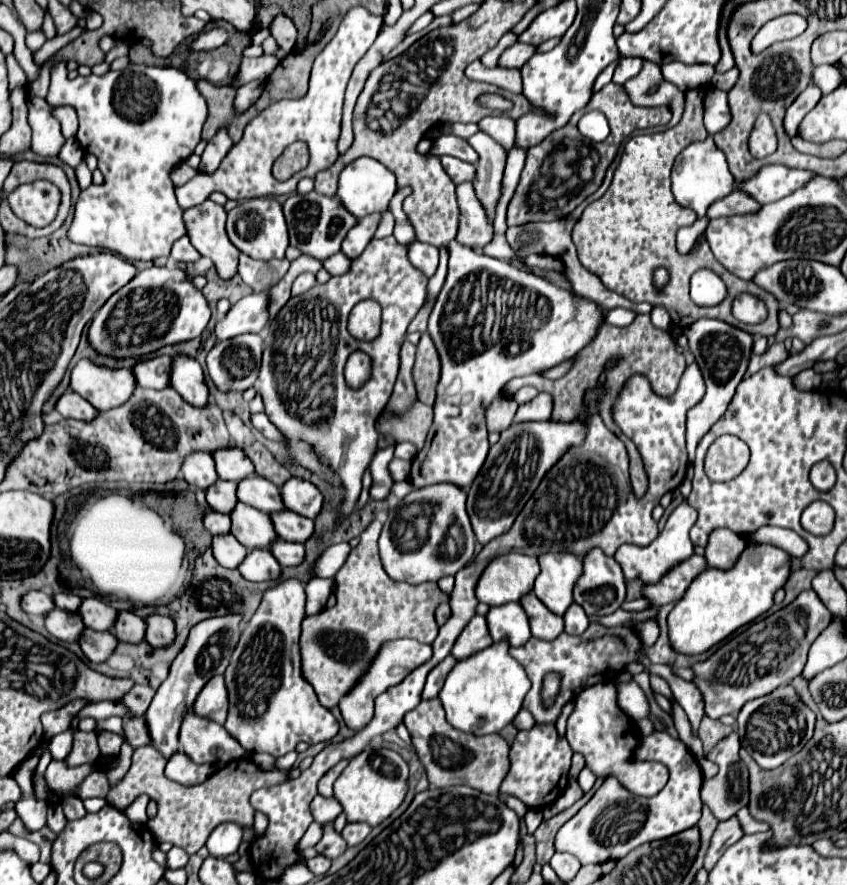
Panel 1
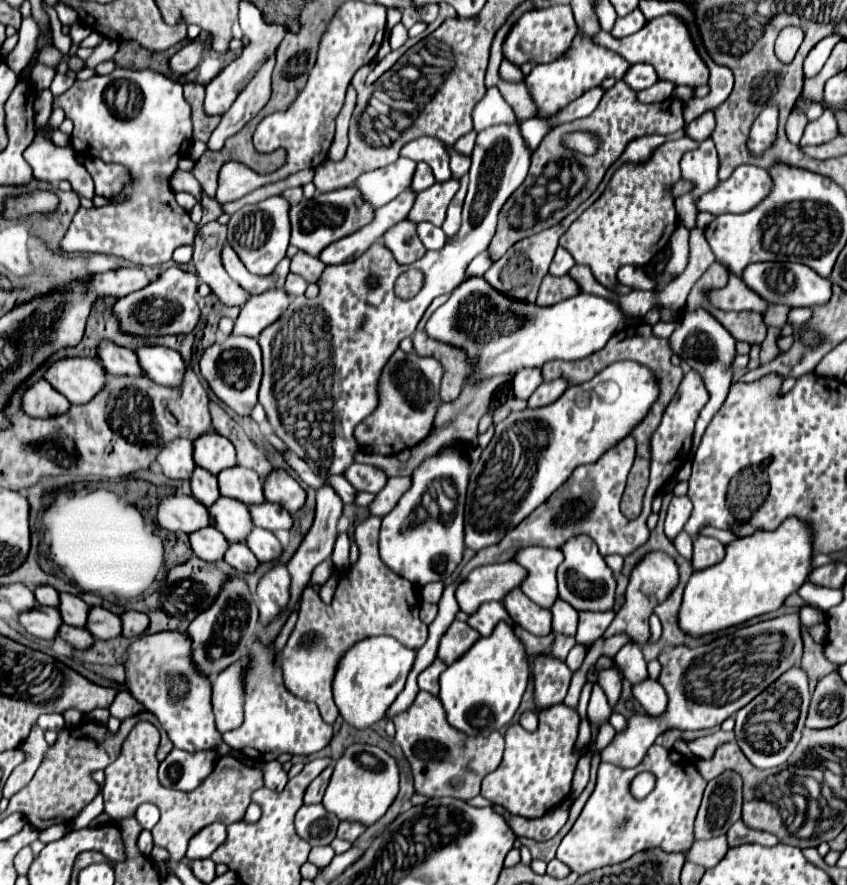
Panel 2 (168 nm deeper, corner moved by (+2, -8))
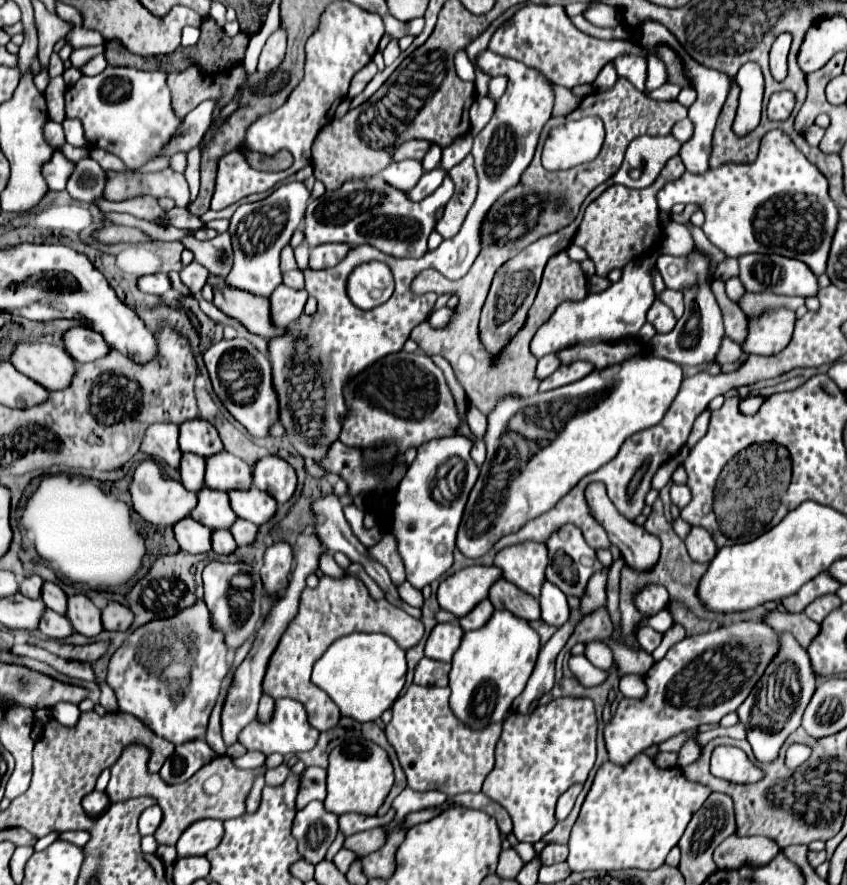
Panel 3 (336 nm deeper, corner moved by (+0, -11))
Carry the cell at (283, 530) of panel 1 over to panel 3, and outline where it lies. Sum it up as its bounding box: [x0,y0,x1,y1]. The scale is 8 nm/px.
[229,486,277,526]

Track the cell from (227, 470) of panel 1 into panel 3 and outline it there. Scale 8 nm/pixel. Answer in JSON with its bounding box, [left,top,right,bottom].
[179,418,223,458]

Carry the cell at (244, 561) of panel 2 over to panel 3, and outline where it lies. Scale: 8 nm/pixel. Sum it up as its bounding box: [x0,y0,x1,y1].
[211,530,237,554]

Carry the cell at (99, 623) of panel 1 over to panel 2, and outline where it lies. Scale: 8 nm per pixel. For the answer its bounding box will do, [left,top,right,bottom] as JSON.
[59,593,91,627]

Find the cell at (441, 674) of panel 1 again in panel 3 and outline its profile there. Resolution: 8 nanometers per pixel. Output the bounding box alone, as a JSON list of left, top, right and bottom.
[415,658,451,686]

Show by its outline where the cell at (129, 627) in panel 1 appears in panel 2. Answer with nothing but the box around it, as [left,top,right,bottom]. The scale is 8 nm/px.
[87,607,121,639]

